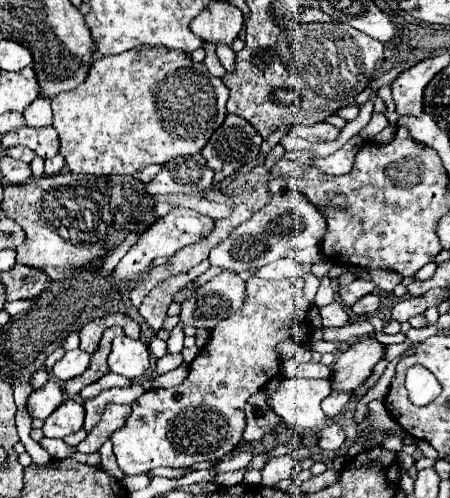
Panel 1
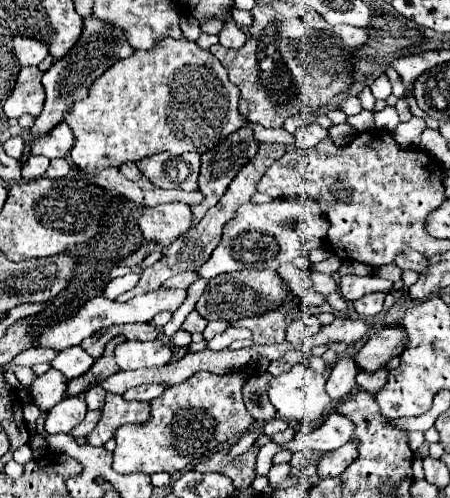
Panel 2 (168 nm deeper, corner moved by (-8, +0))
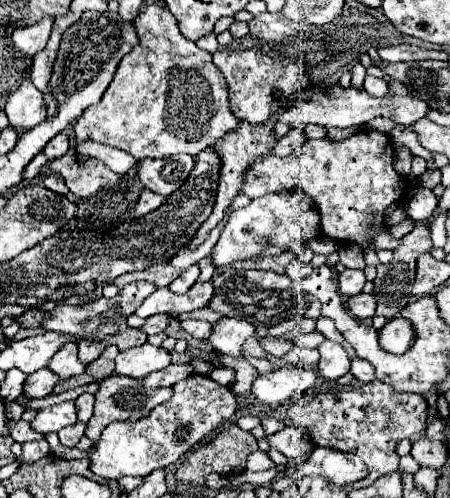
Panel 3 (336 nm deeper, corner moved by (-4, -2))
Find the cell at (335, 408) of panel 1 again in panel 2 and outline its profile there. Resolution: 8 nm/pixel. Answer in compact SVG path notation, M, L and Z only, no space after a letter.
M350 357L338 359L334 363L334 367L330 369L330 377L326 381L326 393L334 401L344 399L356 385L356 381L354 381L356 373L358 373L358 365L354 359L350 359Z

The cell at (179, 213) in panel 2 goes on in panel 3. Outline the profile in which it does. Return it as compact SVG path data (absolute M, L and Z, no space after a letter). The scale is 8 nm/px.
M144 189L144 191L140 193L138 203L136 203L136 217L144 217L144 215L148 215L150 211L156 211L158 207L164 205L164 201L166 201L166 197Z

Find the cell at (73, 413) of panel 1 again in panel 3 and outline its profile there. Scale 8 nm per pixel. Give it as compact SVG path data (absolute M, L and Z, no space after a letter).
M66 401L48 409L38 411L32 421L32 429L38 433L58 433L60 429L76 423L76 407L74 401Z

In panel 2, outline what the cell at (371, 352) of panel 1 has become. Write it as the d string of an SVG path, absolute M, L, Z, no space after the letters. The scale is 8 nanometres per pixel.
M402 325L394 327L380 327L376 333L366 341L366 345L354 357L358 367L364 371L378 371L382 369L392 357L402 353L408 345L408 333Z

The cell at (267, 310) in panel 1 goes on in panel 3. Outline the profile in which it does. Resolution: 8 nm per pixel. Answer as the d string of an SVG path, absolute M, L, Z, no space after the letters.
M190 375L176 383L170 401L158 405L148 417L138 421L110 423L90 453L92 473L102 479L120 479L124 475L150 475L156 469L174 465L198 443L210 437L226 421L234 419L238 403L228 387L204 375Z

